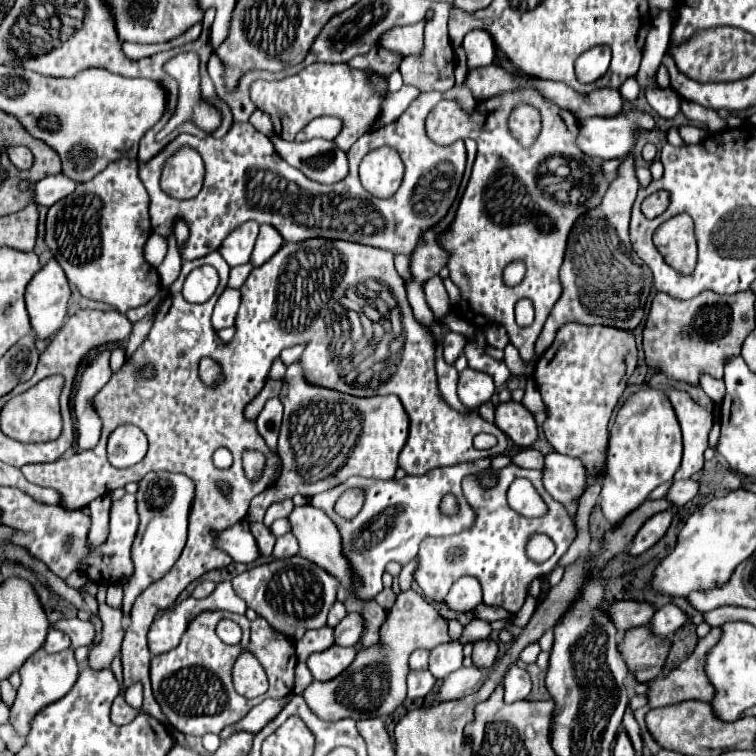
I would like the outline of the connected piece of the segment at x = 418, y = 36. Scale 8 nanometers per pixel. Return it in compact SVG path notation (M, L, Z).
M419 22L387 30L379 38L379 44L387 50L395 50L395 54L403 54L403 58L420 55L423 52L424 25L423 22Z

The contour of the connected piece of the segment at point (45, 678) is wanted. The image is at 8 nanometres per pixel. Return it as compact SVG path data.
M43 648L37 650L31 658L27 658L27 662L21 666L19 670L19 676L21 676L21 686L17 690L17 698L15 698L15 704L11 708L11 714L9 714L9 722L15 726L15 730L23 736L27 736L29 732L29 722L33 720L33 716L45 708L47 704L63 698L71 686L75 684L77 680L77 674L79 674L79 664L73 656L73 650L63 650L63 652L57 652L57 654L47 654Z

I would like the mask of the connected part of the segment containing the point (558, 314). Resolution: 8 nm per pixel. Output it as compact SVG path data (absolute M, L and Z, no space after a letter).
M627 154L617 168L617 176L615 180L611 180L607 194L601 200L601 206L581 214L575 226L571 228L565 258L559 268L563 294L547 316L543 334L539 334L539 342L535 342L537 358L551 346L551 340L555 338L557 330L567 322L579 322L587 326L603 324L631 330L643 320L643 306L653 280L651 270L647 270L645 262L639 260L629 242L631 206L639 190L633 164L635 156Z

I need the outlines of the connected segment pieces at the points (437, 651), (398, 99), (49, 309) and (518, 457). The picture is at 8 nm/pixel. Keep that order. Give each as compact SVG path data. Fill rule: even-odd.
M441 644L433 648L431 658L429 658L429 672L437 680L443 680L445 676L461 668L461 662L463 662L461 648L463 648L461 644Z
M403 86L399 92L391 92L385 102L383 102L383 112L379 122L375 124L375 128L381 128L385 124L391 124L395 118L399 118L399 114L419 96L419 90L413 86Z
M51 258L29 282L25 302L29 310L31 328L37 338L51 338L65 320L71 286L63 268Z
M535 448L529 450L521 450L515 456L511 456L511 464L521 466L521 468L543 468L543 454Z

